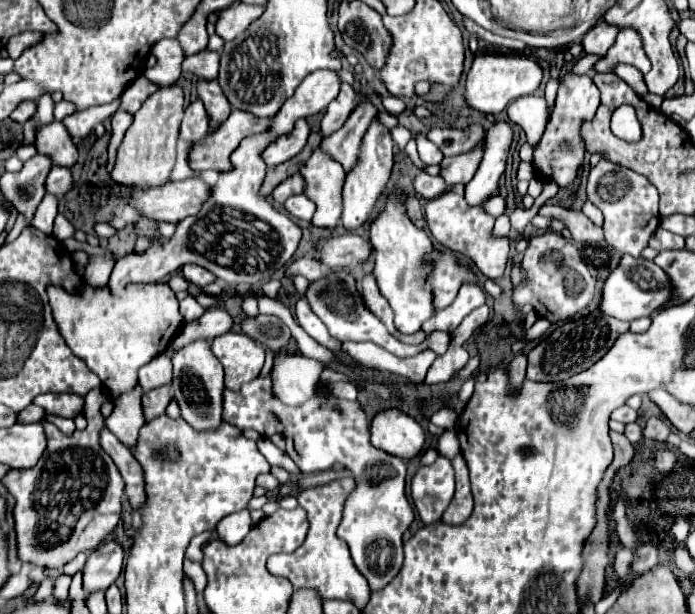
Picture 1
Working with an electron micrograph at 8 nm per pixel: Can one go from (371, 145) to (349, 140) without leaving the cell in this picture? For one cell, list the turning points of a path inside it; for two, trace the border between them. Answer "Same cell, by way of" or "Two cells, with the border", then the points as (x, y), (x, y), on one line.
Two cells, with the border (346, 172), (355, 167), (359, 154), (360, 142), (362, 141), (364, 134), (367, 132), (367, 129), (372, 125), (372, 120), (377, 119)

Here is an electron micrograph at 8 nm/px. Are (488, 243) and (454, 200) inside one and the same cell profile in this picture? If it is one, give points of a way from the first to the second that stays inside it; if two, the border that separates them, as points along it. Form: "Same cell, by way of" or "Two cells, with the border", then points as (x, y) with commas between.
Same cell, by way of (443, 210)

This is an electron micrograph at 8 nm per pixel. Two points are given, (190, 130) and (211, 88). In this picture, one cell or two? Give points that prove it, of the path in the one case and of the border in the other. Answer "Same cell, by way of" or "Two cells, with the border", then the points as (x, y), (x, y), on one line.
Two cells, with the border (196, 97), (203, 101), (203, 105), (205, 106), (210, 121), (210, 135)

